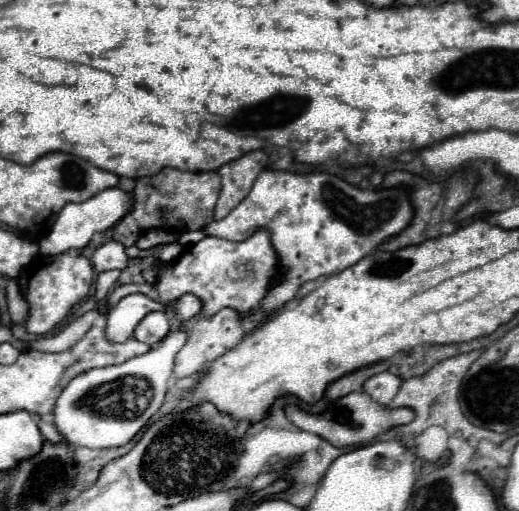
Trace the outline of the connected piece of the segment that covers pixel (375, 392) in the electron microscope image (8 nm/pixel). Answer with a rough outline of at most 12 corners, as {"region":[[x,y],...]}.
{"region":[[390,372],[368,378],[362,386],[372,400],[388,406],[402,380]]}

